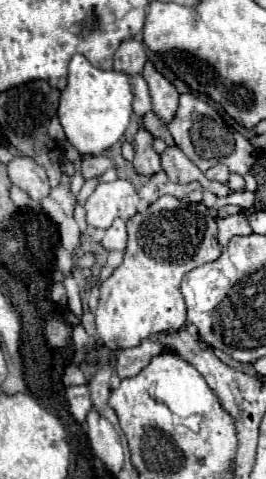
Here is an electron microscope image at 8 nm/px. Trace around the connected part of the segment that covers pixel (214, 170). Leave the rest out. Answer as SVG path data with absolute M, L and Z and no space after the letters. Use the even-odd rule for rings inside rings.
M215 165L215 167L211 167L211 169L205 173L205 177L207 177L207 179L215 179L215 181L219 181L219 183L227 183L227 179L229 179L229 169L227 169L225 165Z

